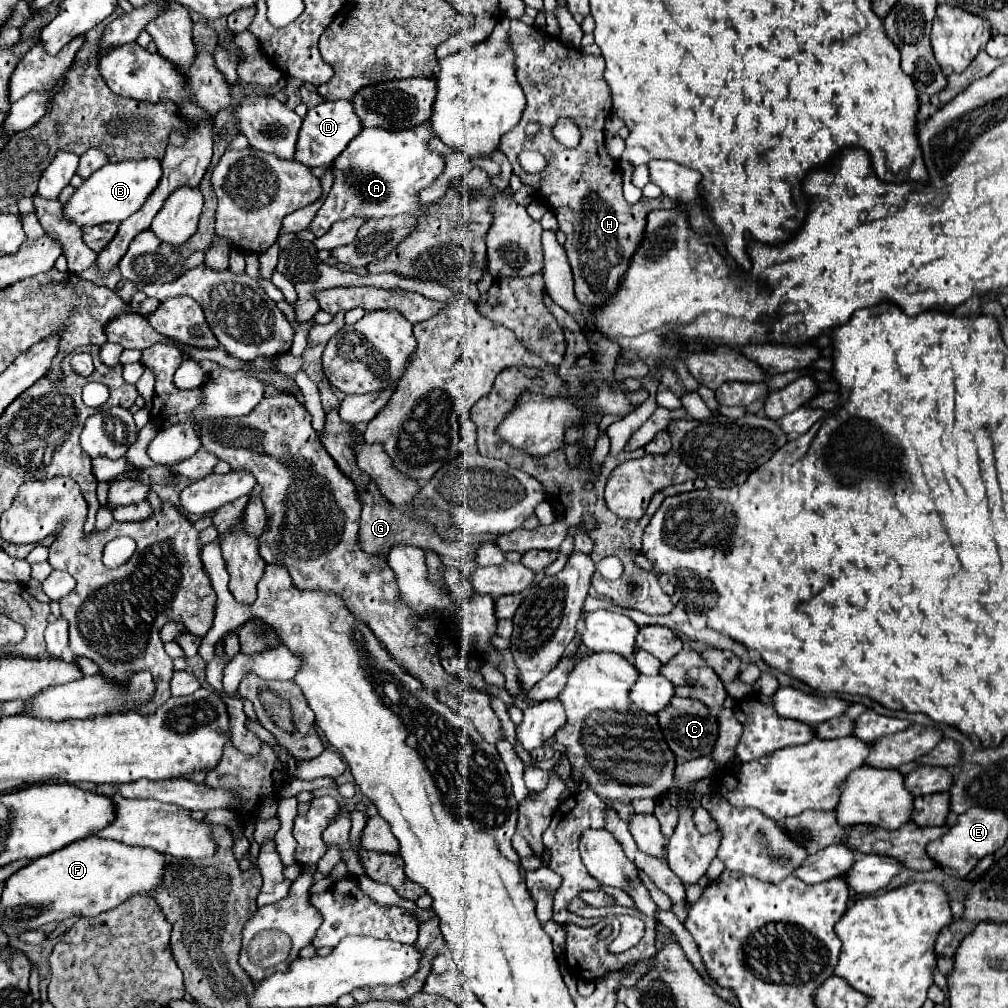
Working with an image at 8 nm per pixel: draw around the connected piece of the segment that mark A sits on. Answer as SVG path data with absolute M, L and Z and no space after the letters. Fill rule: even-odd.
M430 121L402 131L386 131L382 127L362 129L334 161L334 185L310 223L310 231L322 237L332 223L350 217L380 219L404 213L414 215L420 207L418 193L430 187L446 167L444 157L430 151L432 137Z

